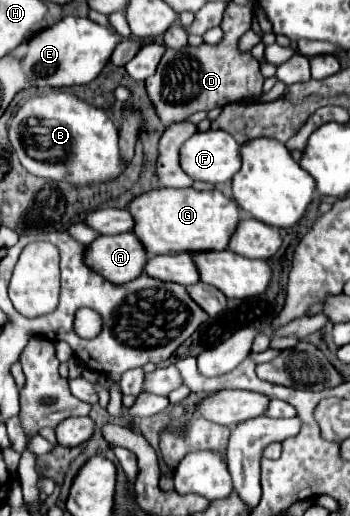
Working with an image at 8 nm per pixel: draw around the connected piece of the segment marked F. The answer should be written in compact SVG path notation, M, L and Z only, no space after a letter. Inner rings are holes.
M223 130L195 132L179 154L183 172L201 182L227 182L241 168L239 144Z

